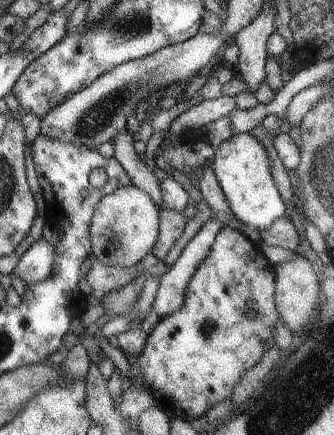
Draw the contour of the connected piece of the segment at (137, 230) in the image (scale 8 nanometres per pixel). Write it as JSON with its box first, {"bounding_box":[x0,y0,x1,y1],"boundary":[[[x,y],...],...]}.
{"bounding_box":[90,184,162,268],"boundary":[[[128,184],[118,188],[114,194],[104,196],[102,202],[96,206],[96,214],[90,226],[90,240],[92,240],[92,254],[98,258],[98,262],[104,262],[106,266],[118,266],[118,268],[134,268],[138,262],[152,252],[158,232],[160,232],[160,212],[162,206],[158,206],[150,194],[136,184]]]}

